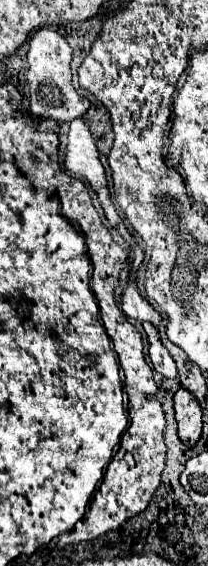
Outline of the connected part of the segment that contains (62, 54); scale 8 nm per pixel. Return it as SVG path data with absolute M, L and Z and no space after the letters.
M42 27L40 31L36 31L30 37L28 45L30 45L30 49L28 49L26 79L28 79L28 87L30 87L30 111L34 115L54 119L58 123L82 117L90 107L90 101L86 97L78 95L78 91L70 83L72 53L70 53L70 45L66 43L66 39L58 31Z

